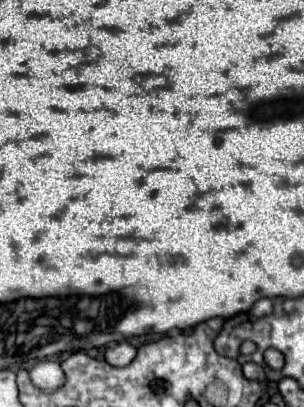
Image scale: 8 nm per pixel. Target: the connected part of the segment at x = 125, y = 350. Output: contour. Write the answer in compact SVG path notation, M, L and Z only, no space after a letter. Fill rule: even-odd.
M117 342L113 346L107 348L105 352L105 360L111 364L111 366L127 366L137 354L137 348L131 346L129 342Z

